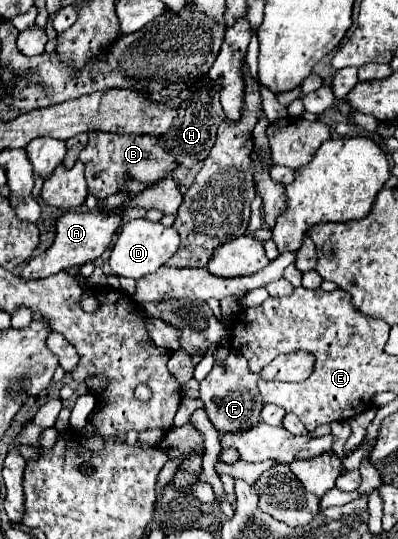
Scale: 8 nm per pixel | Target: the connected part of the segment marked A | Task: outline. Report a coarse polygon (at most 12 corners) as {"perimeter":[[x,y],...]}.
{"perimeter":[[66,212],[52,246],[20,278],[42,280],[96,260],[120,214]]}

